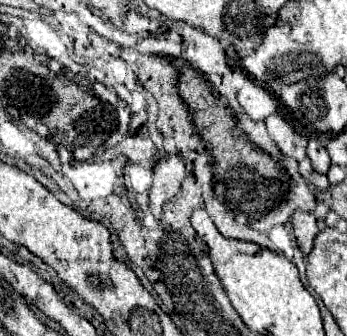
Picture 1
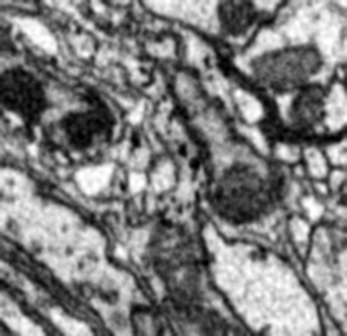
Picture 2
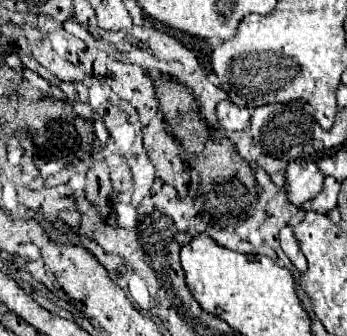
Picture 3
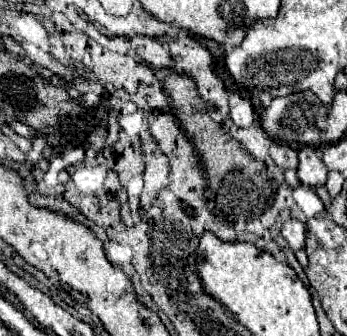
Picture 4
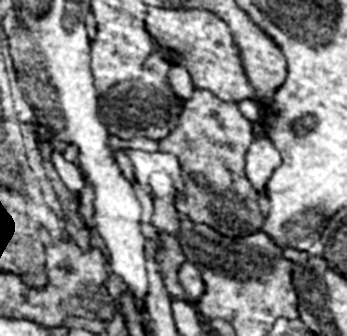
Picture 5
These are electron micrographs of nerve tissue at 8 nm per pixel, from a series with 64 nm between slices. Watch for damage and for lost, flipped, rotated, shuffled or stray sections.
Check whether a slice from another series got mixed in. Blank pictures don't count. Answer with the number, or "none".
5

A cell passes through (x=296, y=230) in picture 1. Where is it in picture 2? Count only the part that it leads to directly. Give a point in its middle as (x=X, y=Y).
(x=299, y=230)

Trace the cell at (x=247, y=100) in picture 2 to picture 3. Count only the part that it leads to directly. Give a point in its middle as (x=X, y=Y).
(x=231, y=118)

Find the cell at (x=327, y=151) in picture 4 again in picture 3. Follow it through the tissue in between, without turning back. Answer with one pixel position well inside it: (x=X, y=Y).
(x=340, y=165)

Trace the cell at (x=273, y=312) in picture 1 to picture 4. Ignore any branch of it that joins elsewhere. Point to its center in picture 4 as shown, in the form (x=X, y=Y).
(x=266, y=296)

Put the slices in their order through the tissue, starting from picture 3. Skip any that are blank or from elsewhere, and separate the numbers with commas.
3, 4, 2, 1

